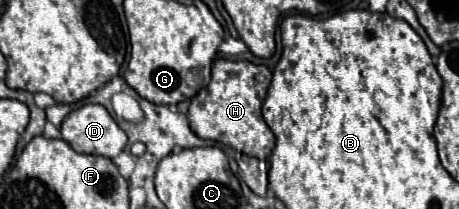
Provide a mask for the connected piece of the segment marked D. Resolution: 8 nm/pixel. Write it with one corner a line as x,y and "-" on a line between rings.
83,104
67,114
61,124
61,136
73,150
105,158
115,158
127,144
127,134
101,104

